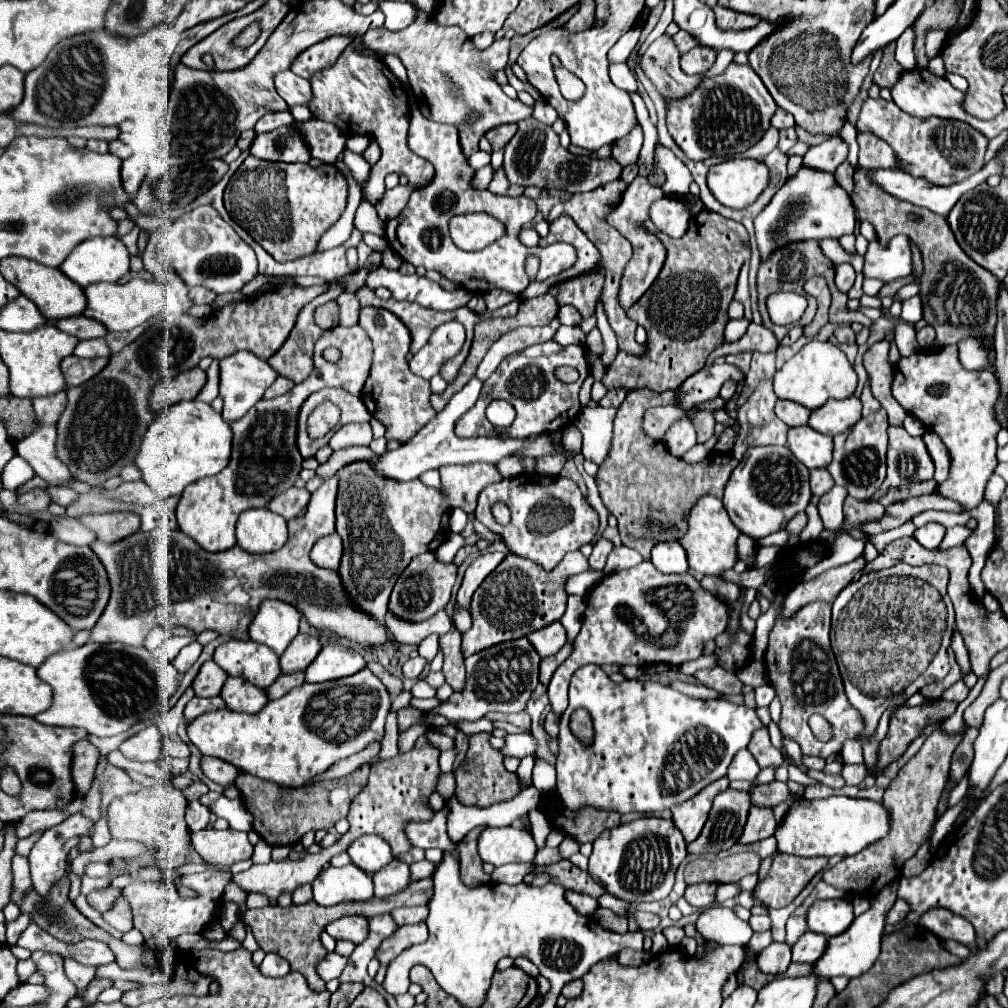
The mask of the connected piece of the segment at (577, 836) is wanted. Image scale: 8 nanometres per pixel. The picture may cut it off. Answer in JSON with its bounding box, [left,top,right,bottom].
[545,794,619,844]

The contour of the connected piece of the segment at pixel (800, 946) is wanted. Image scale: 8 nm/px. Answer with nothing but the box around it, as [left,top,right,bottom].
[793,932,827,964]

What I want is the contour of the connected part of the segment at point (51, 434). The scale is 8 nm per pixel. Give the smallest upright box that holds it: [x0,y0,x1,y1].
[19,424,71,486]

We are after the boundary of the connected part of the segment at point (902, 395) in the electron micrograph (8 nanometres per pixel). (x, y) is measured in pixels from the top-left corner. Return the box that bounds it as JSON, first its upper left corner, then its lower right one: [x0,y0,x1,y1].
[891,344,1001,512]

